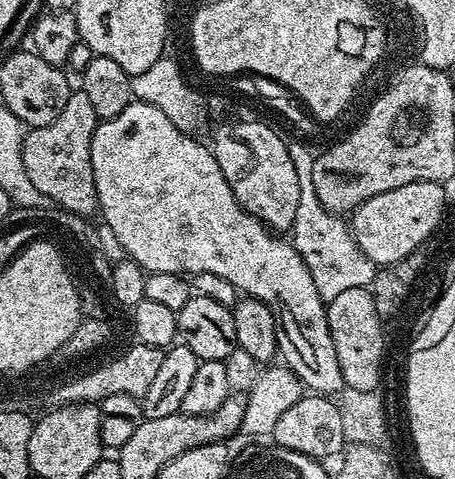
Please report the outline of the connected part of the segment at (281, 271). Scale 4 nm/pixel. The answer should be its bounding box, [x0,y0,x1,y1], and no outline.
[92,102,341,382]

